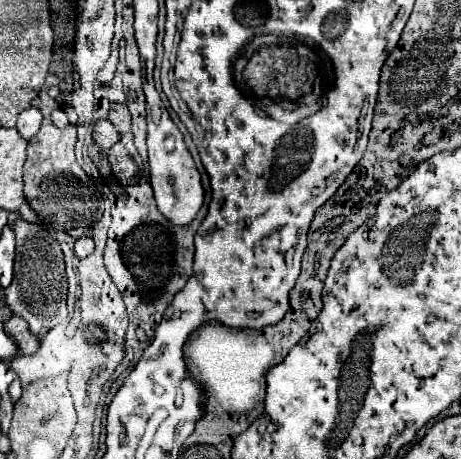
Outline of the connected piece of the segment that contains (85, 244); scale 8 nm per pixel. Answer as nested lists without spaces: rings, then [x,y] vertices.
[[[81,237],[75,241],[75,255],[79,259],[85,259],[91,253],[93,253],[93,239],[91,237]]]

